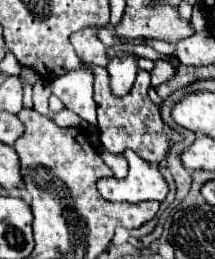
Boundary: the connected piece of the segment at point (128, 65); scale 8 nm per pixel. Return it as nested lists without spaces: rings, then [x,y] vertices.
[[[116,53],[114,59],[108,63],[106,71],[110,75],[112,93],[118,95],[118,97],[124,97],[132,89],[136,73],[138,73],[136,55],[132,55],[132,53]]]

